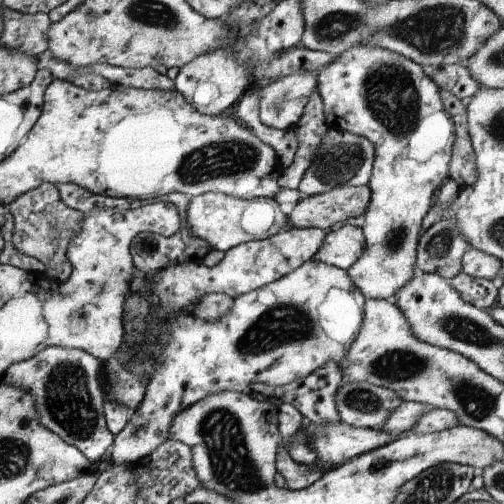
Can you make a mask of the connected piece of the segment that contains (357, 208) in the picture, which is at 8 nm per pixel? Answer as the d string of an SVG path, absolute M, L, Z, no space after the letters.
M342 185L330 192L308 197L289 216L291 225L301 229L319 228L331 232L337 225L347 225L351 220L365 215L368 211L371 190L369 186Z

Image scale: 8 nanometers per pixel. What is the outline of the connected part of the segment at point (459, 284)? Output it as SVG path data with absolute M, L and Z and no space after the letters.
M462 271L453 276L449 282L468 304L485 310L495 306L498 287L494 282L480 277L467 276Z

